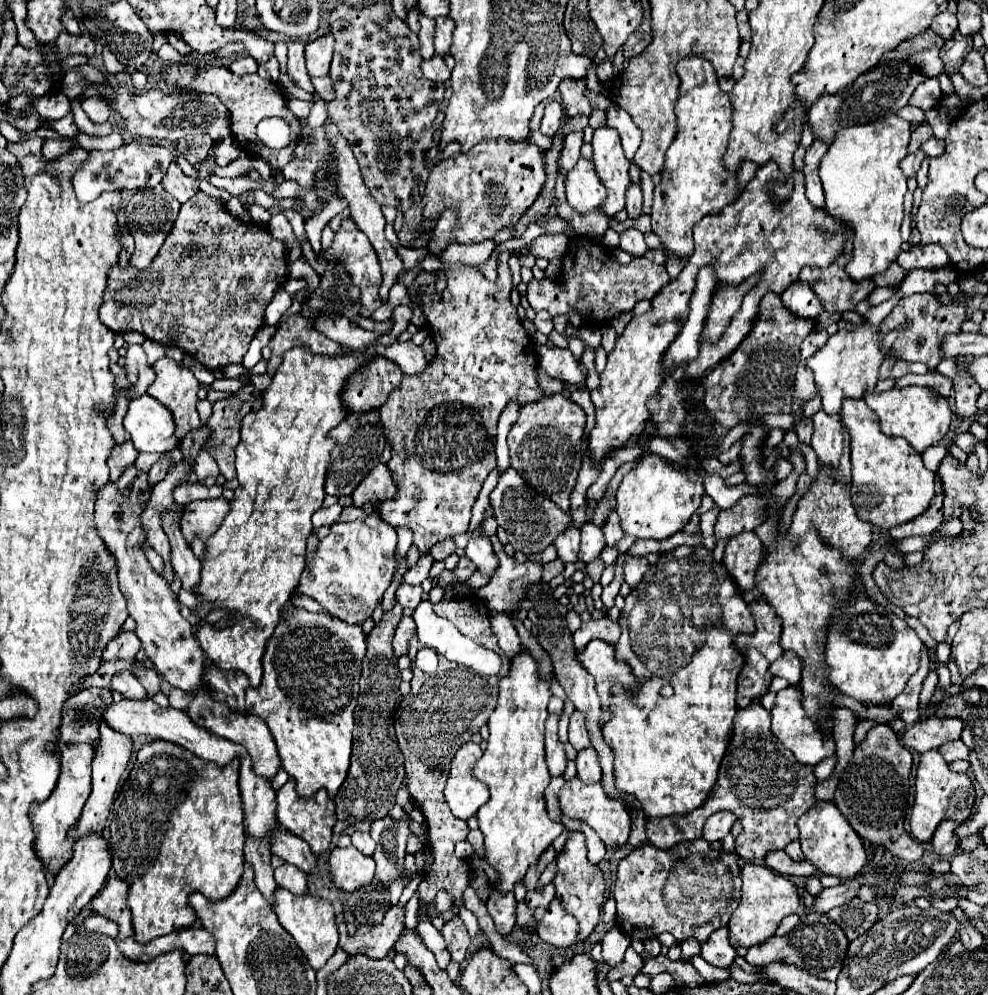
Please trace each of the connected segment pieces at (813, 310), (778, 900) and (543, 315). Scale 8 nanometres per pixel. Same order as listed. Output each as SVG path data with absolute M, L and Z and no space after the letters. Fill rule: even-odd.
M793 283L783 295L783 305L797 317L803 319L817 319L823 313L823 305L819 297L807 287L807 283Z
M747 863L741 869L741 881L743 885L741 885L739 907L733 911L727 929L733 947L753 947L765 943L769 937L775 935L775 929L779 927L781 919L797 911L797 907L801 905L801 897L791 881L787 881L783 875L763 865Z
M539 311L535 315L535 321L533 323L535 323L537 331L541 331L543 335L549 335L553 331L553 317L547 311Z

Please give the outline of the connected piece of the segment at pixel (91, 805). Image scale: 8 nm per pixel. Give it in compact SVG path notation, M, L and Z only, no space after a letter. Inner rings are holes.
M105 721L99 725L99 733L101 733L101 741L99 747L93 753L93 791L83 807L83 819L79 819L79 827L75 827L75 831L71 831L71 835L75 835L75 839L81 839L83 835L87 835L87 831L103 831L105 819L109 815L109 807L113 801L113 793L117 789L117 783L131 759L131 737L113 731Z

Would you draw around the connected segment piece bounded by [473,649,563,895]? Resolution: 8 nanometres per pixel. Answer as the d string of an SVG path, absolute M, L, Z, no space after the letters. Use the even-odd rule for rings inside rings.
M523 649L519 657L511 661L511 671L499 681L499 701L495 711L489 717L489 741L483 757L473 767L473 777L485 783L491 791L491 799L479 809L479 829L485 837L485 861L499 873L499 883L495 885L503 895L515 889L515 883L521 881L529 867L537 865L541 853L553 845L553 841L563 833L563 825L551 821L545 809L543 791L549 785L549 771L545 765L545 745L543 745L543 725L547 719L547 703L551 699L549 683L539 677L537 661Z

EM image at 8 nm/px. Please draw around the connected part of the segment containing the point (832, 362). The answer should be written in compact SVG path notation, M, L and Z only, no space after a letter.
M869 323L857 325L853 331L841 329L837 335L829 337L827 345L821 347L811 359L807 359L807 369L813 371L815 383L819 387L823 411L827 415L837 415L841 409L841 401L847 397L865 397L865 393L871 393L879 381L879 365L885 359L895 335L899 335L901 329L895 329L891 333L881 333L879 327L871 327Z

